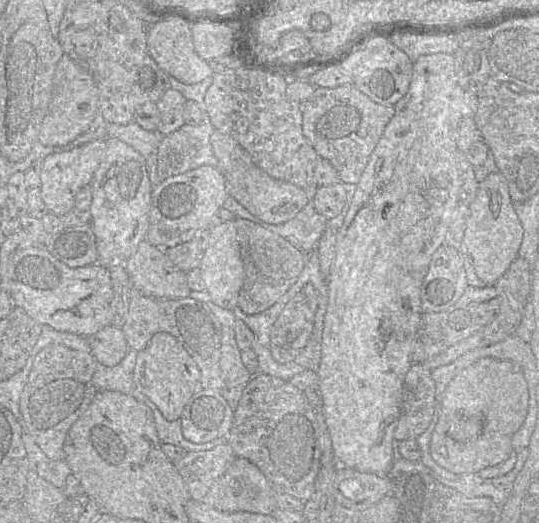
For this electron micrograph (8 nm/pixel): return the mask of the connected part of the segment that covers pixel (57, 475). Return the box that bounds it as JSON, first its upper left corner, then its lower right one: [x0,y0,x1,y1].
[22,432,72,487]

